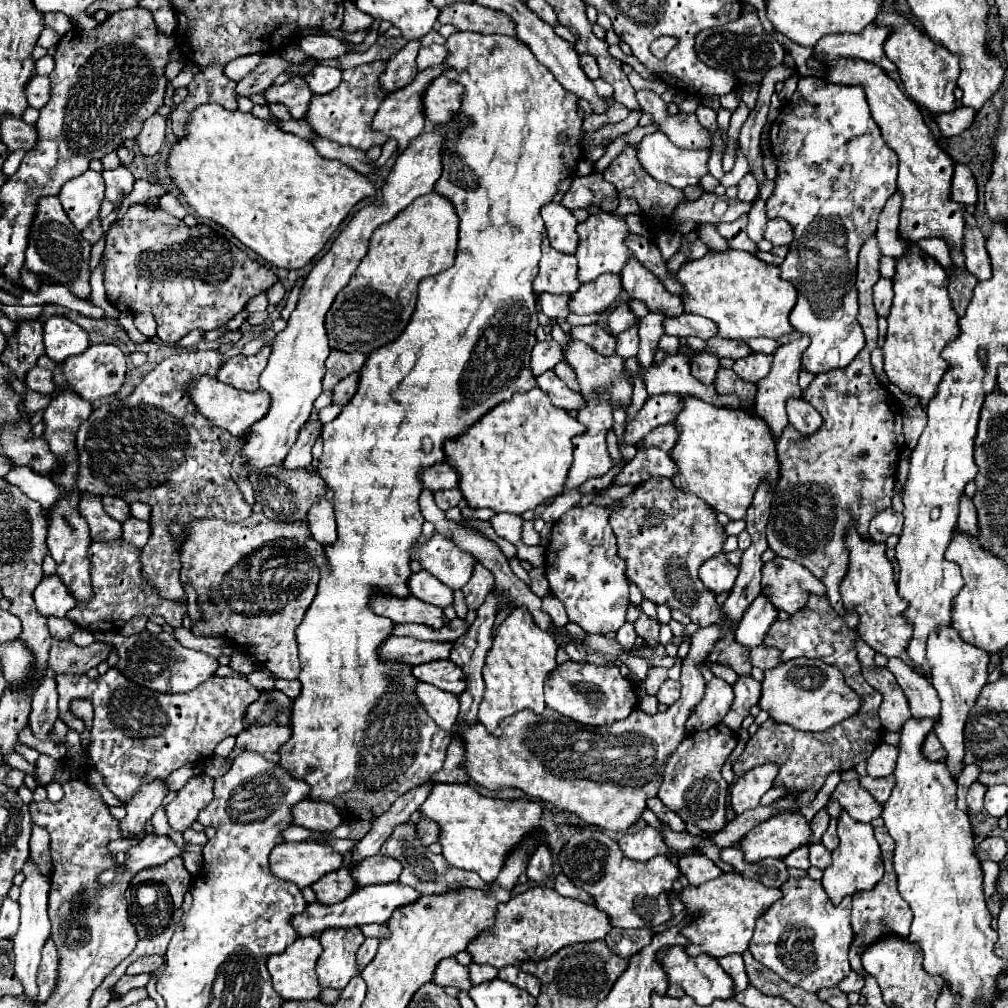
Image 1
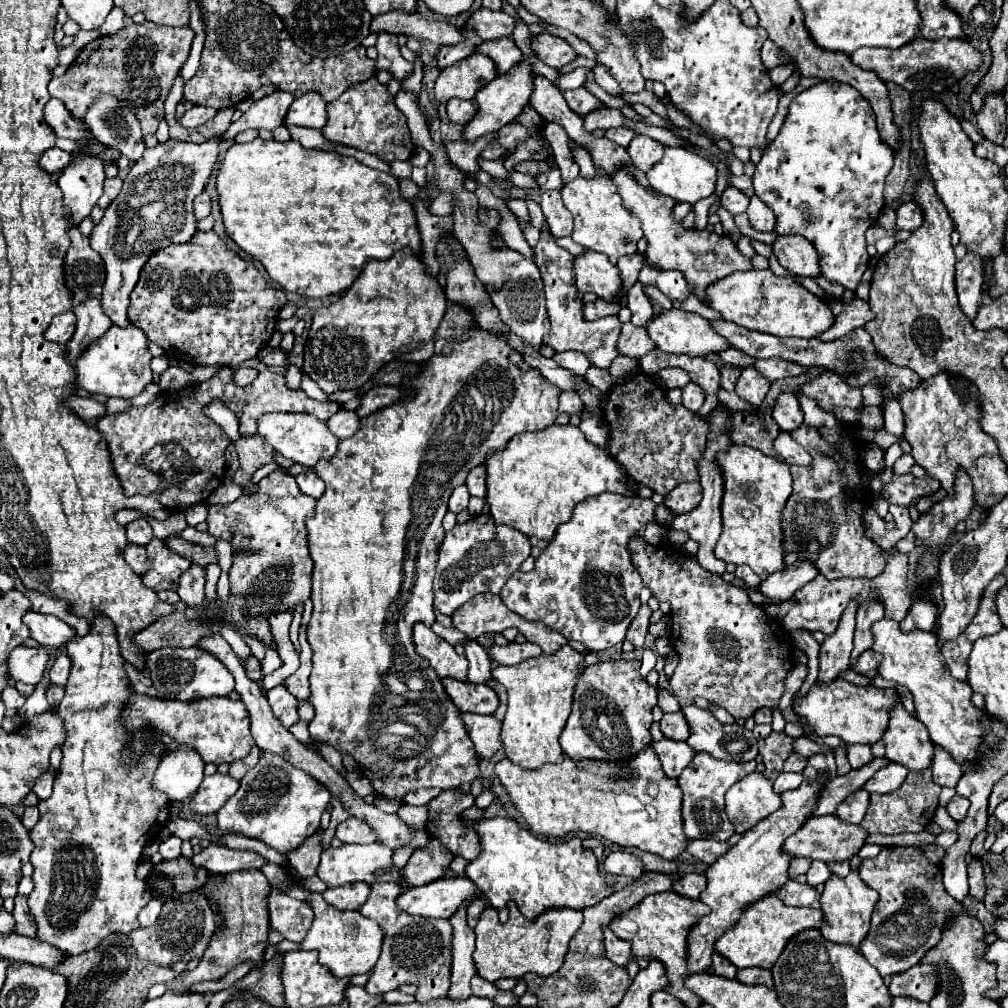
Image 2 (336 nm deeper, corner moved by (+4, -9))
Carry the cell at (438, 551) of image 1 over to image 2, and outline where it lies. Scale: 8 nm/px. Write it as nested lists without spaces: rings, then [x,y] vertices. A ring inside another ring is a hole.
[[[479,514],[465,524],[455,524],[449,532],[445,532],[445,538],[437,548],[437,566],[433,580],[435,608],[451,616],[475,594],[499,594],[511,574],[519,570],[521,562],[529,556],[529,552],[531,546],[525,534],[509,526],[495,526],[491,516]]]

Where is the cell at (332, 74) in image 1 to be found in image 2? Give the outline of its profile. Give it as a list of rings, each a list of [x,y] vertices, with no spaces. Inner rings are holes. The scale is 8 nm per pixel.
[[[317,92],[303,94],[295,98],[289,114],[285,118],[285,126],[307,126],[307,128],[323,128],[327,122],[325,100]]]

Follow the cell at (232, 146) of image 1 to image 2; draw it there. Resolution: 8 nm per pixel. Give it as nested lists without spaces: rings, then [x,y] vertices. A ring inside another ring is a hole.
[[[255,138],[247,144],[233,144],[217,174],[219,206],[227,236],[249,256],[259,260],[271,280],[283,290],[299,292],[307,298],[341,294],[361,274],[367,258],[391,258],[403,246],[421,250],[413,206],[401,198],[397,178],[373,170],[355,158],[337,152],[307,150],[299,142],[277,142]]]

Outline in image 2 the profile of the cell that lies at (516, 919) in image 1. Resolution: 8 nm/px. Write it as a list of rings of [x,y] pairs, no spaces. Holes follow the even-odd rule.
[[[513,904],[505,912],[487,908],[483,910],[477,926],[475,926],[475,952],[473,960],[477,966],[477,974],[489,982],[499,978],[521,978],[523,974],[539,974],[549,976],[559,970],[563,958],[567,954],[567,942],[579,930],[583,922],[583,914],[579,910],[563,910],[553,908],[545,910],[537,918],[525,918],[519,908]]]

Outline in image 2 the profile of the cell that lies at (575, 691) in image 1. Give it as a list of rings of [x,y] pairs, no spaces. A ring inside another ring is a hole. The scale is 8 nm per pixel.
[[[609,660],[587,666],[573,692],[573,710],[561,732],[561,748],[569,758],[627,760],[651,742],[651,708],[657,704],[657,688],[651,688],[639,672],[639,660]]]

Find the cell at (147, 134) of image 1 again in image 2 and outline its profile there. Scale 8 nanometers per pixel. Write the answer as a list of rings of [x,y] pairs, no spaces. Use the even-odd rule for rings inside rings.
[[[193,106],[191,110],[187,110],[177,122],[183,128],[197,128],[201,124],[205,124],[209,118],[213,118],[217,114],[217,110],[211,108],[203,108],[203,106]]]

